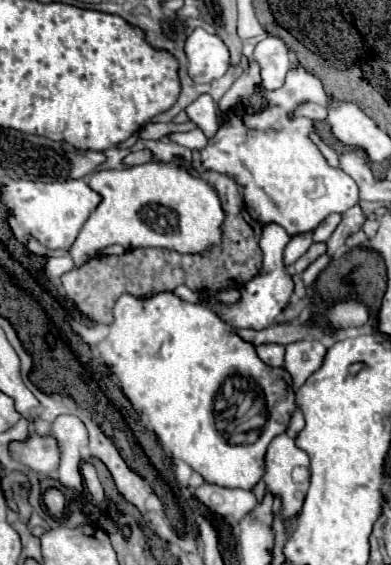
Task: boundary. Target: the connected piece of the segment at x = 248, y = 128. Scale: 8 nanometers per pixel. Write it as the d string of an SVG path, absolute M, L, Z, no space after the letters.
M297 65L289 69L285 77L285 85L281 89L273 89L273 91L263 89L261 93L265 97L265 105L255 113L249 113L243 105L229 109L223 115L217 133L209 139L209 143L205 145L205 149L201 149L199 155L203 169L223 173L241 187L245 207L255 221L259 221L261 225L269 225L269 221L273 221L293 237L317 229L317 225L331 213L345 213L349 207L353 207L359 201L359 189L347 173L343 173L341 169L333 169L321 155L319 147L309 139L309 133L315 131L313 119L293 117L297 107L309 101L319 103L323 107L331 105L333 99L327 95L323 83L315 75L307 73L303 65Z

